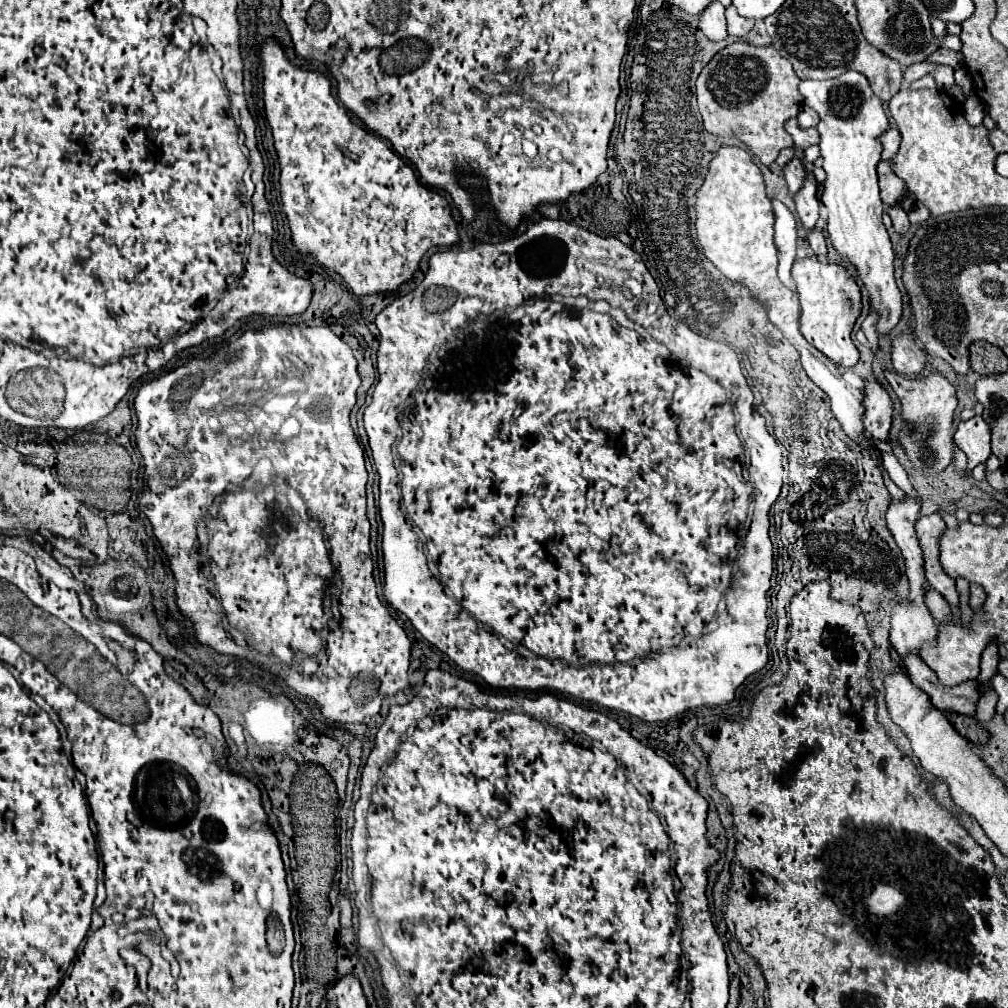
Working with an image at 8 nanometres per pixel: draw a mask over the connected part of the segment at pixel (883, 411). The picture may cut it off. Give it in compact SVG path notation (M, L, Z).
M866 381L864 385L864 427L874 439L888 443L888 431L892 425L892 399L880 383Z

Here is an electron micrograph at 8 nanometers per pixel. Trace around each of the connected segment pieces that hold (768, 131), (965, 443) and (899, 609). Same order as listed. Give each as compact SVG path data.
M734 41L716 53L696 79L696 97L704 127L712 135L740 139L762 165L770 165L776 161L780 149L794 145L784 123L802 109L804 99L798 83L800 79L790 61L780 57L772 45L754 47L746 41Z
M978 415L958 425L954 443L968 455L966 471L972 471L978 463L986 463L986 459L990 457L990 431L984 419Z
M902 601L892 607L892 631L890 643L898 655L918 655L924 643L934 645L938 637L938 625L926 607L914 607L914 603Z

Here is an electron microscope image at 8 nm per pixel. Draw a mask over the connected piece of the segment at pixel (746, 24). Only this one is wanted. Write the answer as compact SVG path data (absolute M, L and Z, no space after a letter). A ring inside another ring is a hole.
M730 5L726 7L726 21L728 21L728 33L736 39L742 39L748 35L748 31L754 29L754 19L746 19L746 17L740 17L736 13L736 7Z

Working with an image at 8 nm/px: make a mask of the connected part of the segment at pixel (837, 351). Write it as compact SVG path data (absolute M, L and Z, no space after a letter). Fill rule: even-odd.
M806 255L794 261L792 277L798 285L800 307L802 307L802 321L800 331L814 345L822 351L830 361L840 367L854 367L860 361L860 353L852 343L852 327L862 309L862 293L854 277L848 269L840 263L830 263L828 259L820 259L816 255Z

